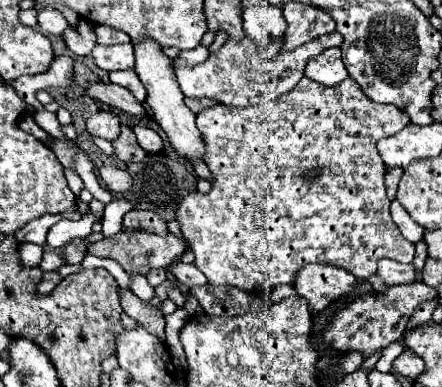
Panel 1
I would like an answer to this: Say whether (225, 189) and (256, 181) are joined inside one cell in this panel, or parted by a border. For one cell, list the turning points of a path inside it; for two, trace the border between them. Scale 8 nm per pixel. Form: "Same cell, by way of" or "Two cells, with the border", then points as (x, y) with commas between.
Same cell, by way of (243, 175)

